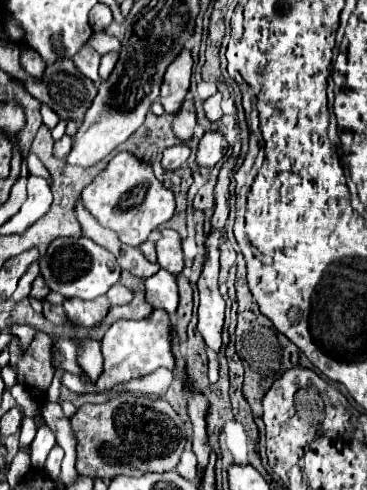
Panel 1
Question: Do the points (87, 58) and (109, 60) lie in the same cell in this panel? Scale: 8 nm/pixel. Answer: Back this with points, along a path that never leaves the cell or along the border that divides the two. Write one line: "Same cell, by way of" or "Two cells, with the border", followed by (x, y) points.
Two cells, with the border (101, 57), (101, 61), (99, 64), (99, 74), (101, 80)

